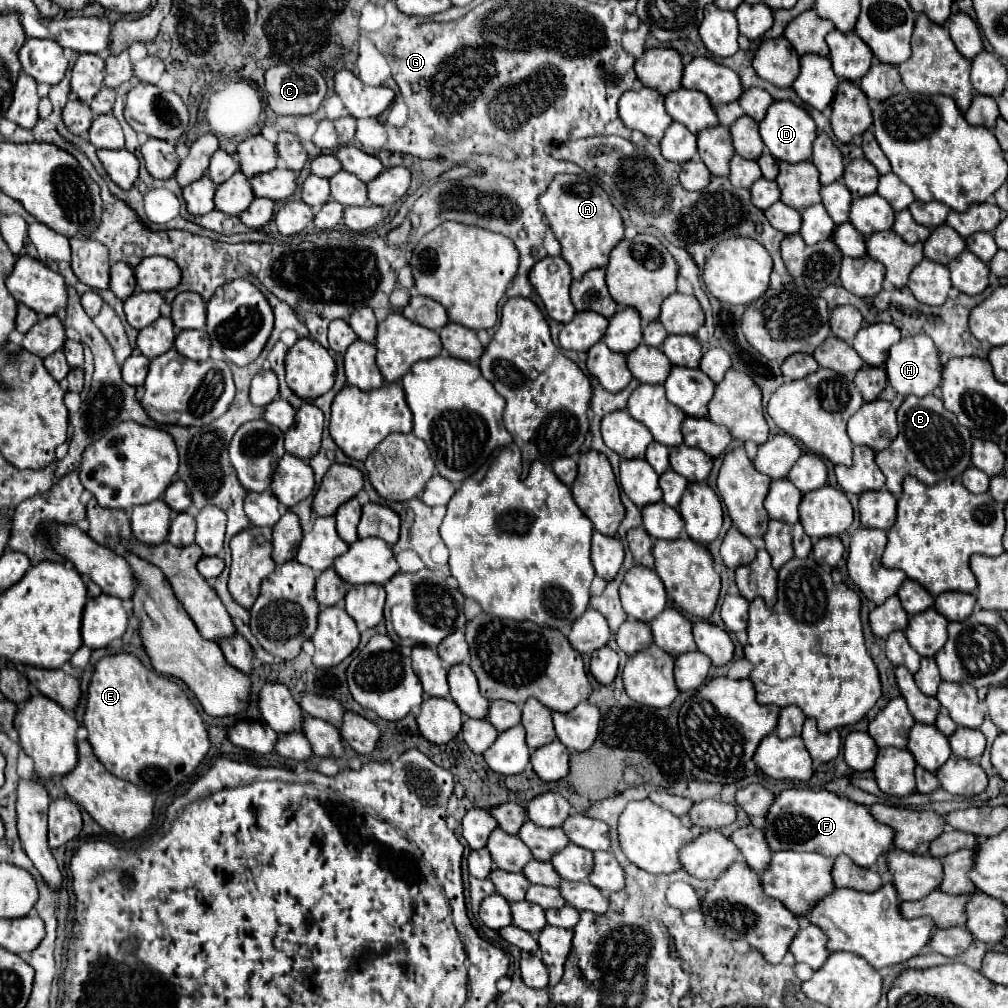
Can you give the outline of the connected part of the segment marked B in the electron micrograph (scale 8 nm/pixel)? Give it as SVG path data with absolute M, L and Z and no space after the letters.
M934 395L926 397L906 397L898 409L900 433L894 443L876 453L876 465L886 475L886 489L900 497L902 481L906 475L916 477L926 485L934 485L948 477L960 477L970 465L970 431L958 423L956 415L944 409L942 399Z

